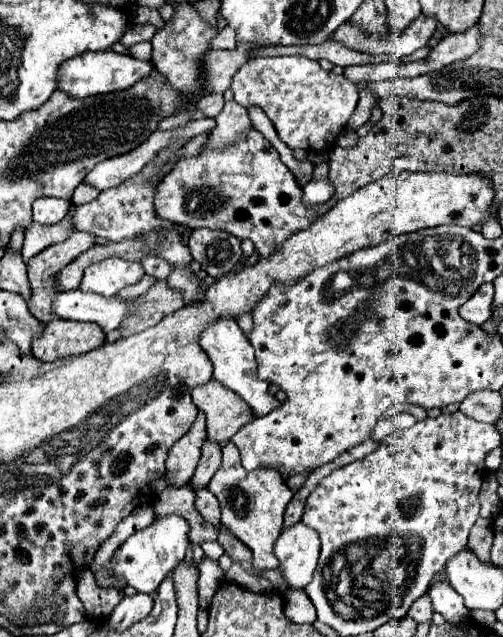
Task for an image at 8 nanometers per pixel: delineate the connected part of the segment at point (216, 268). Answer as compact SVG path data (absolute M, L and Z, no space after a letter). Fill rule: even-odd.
M192 230L188 238L188 248L202 270L214 278L232 272L242 258L240 240L220 230Z

